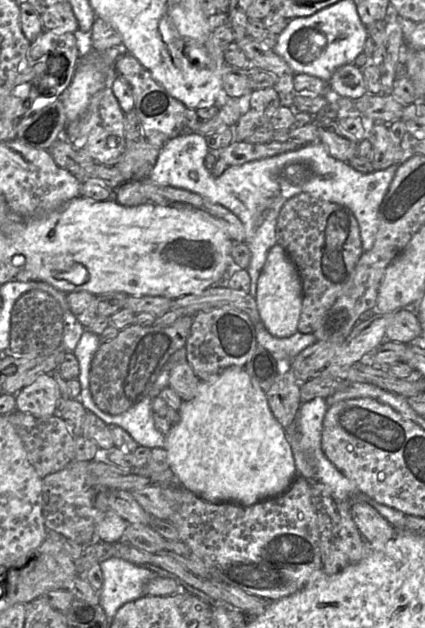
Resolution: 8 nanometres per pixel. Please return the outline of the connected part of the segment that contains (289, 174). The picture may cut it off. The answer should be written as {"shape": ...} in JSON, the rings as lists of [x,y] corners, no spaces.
{"shape":[[[186,130],[163,145],[149,179],[161,186],[171,186],[197,193],[210,202],[227,208],[241,220],[246,232],[244,242],[251,252],[251,261],[246,270],[248,270],[251,279],[249,294],[254,298],[257,292],[257,282],[268,252],[274,245],[278,244],[276,224],[280,210],[290,198],[300,193],[309,193],[324,201],[348,207],[358,221],[363,250],[368,251],[373,247],[378,231],[380,204],[398,168],[398,165],[394,164],[383,170],[368,174],[361,173],[352,168],[347,162],[332,157],[321,142],[315,142],[273,157],[250,161],[242,165],[229,166],[220,176],[215,177],[204,165],[208,152],[209,148],[205,136],[195,131]]]}

